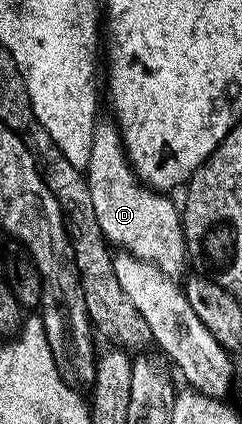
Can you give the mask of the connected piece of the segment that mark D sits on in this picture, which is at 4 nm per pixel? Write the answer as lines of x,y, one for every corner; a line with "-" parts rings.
102,119
94,126
92,159
88,159
84,176
92,195
92,207
96,210
96,223
100,223
100,231
107,242
140,260
151,261
170,278
181,278
188,258
179,206
176,201
174,205
170,198
173,196
151,189
135,175
130,160
126,158
122,134
113,120

